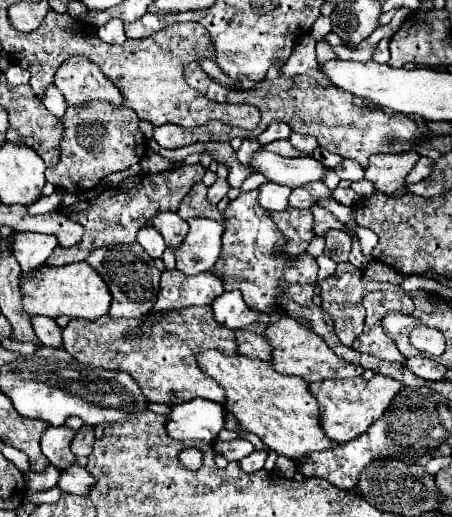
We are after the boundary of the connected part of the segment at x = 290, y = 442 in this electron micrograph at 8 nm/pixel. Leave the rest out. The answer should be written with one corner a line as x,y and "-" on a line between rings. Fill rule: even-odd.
214,349
198,353
196,363
226,391
224,405
232,411
242,429
258,435
268,449
298,461
306,453
336,447
336,443
324,437
318,417
318,403
308,391
308,383
304,379
276,373
270,363
262,363
258,359
252,361
244,355
228,357

